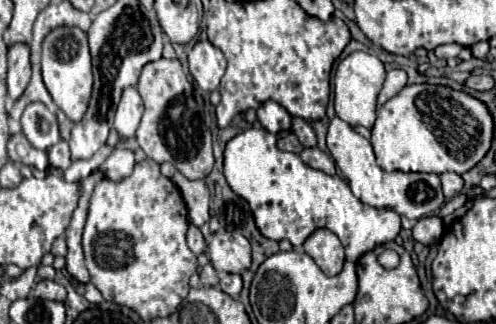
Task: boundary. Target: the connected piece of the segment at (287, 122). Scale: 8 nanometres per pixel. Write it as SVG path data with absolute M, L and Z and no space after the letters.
M268 100L266 104L262 104L258 110L258 120L260 124L272 132L272 134L280 134L280 132L288 132L290 126L292 126L292 116L278 104L278 102L272 102Z

